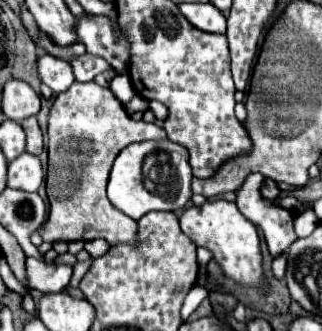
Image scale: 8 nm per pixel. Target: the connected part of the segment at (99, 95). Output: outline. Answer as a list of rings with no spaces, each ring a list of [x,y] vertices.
[[[74,82],[66,92],[58,94],[48,120],[48,178],[46,192],[50,200],[50,216],[42,226],[42,238],[46,242],[74,242],[74,240],[96,240],[102,238],[110,246],[114,244],[138,244],[136,240],[136,220],[120,212],[106,198],[106,184],[114,158],[122,148],[132,142],[142,140],[166,140],[166,130],[158,124],[134,120],[122,102],[112,94],[110,88],[102,88],[94,82]]]

